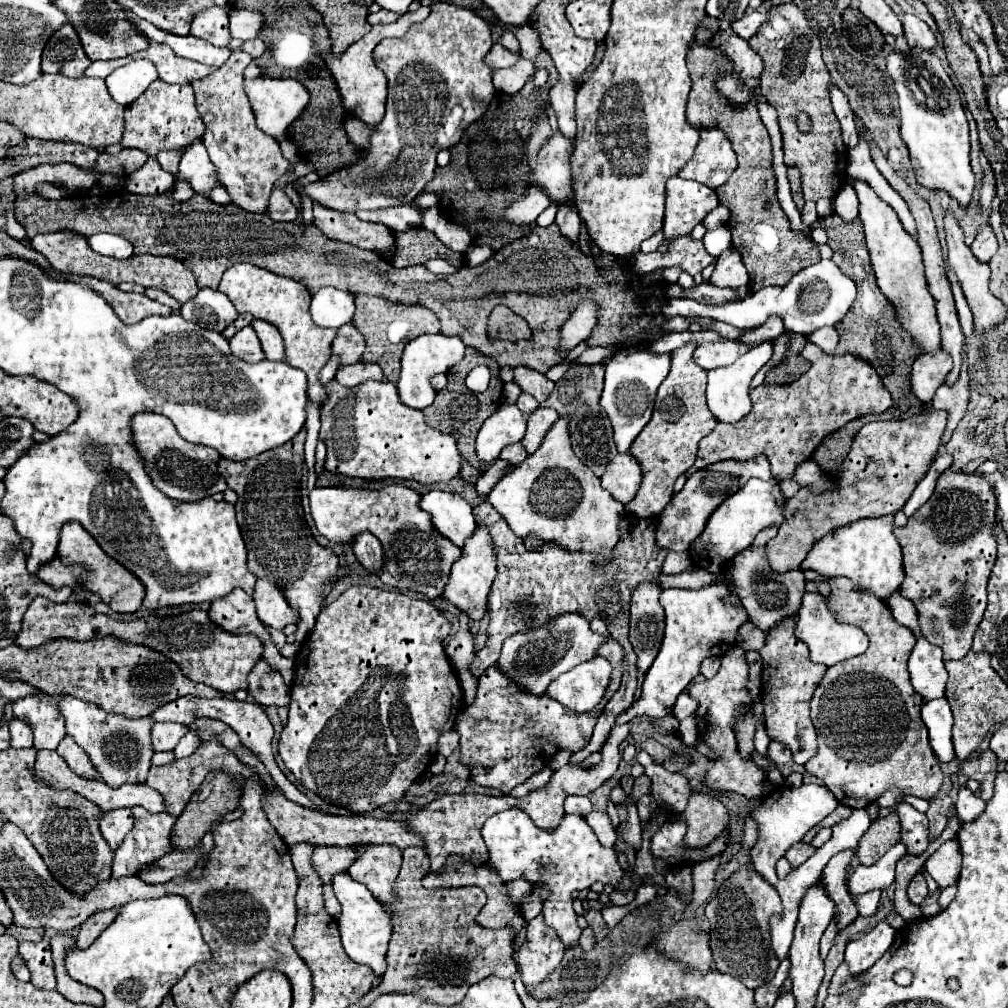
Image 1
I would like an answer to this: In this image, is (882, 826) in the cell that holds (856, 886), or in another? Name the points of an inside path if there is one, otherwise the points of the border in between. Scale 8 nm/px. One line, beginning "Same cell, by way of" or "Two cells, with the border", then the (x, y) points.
Two cells, with the border (859, 863), (861, 865), (866, 866), (875, 864), (894, 844), (897, 844), (900, 841)

